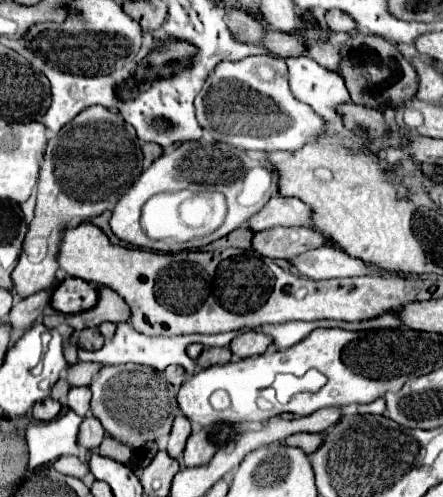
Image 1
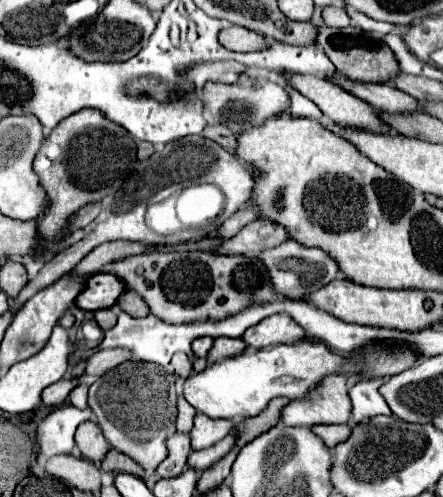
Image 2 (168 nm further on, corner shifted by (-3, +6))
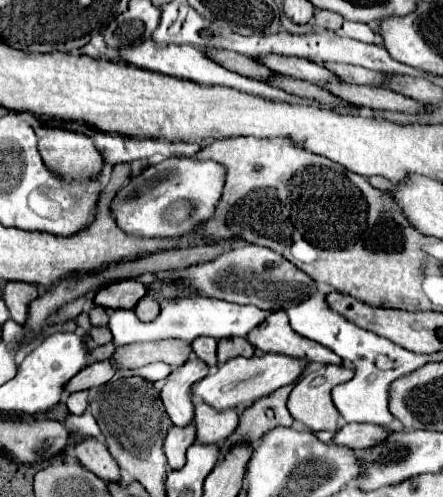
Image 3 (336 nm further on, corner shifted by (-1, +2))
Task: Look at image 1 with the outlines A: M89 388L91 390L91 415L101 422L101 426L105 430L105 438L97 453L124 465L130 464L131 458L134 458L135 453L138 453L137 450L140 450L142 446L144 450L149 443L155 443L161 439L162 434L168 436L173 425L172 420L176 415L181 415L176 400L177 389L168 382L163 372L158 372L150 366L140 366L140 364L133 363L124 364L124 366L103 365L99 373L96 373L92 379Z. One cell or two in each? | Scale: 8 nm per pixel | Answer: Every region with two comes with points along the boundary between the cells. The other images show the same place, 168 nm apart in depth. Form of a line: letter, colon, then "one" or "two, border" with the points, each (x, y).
A: two, border (105, 435), (124, 443), (135, 452)

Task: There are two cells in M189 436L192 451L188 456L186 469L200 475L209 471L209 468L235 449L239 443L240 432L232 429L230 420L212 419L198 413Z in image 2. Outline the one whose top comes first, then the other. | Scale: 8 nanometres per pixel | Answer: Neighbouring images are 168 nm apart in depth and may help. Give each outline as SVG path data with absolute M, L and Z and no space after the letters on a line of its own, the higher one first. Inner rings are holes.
M198 413L194 418L194 426L189 433L192 451L204 450L218 444L228 436L232 422L224 419L212 419Z
M231 429L228 436L220 440L218 444L205 448L204 450L191 451L186 462L186 469L198 472L209 471L215 463L227 456L228 452L234 450L239 443L240 432L238 429Z

